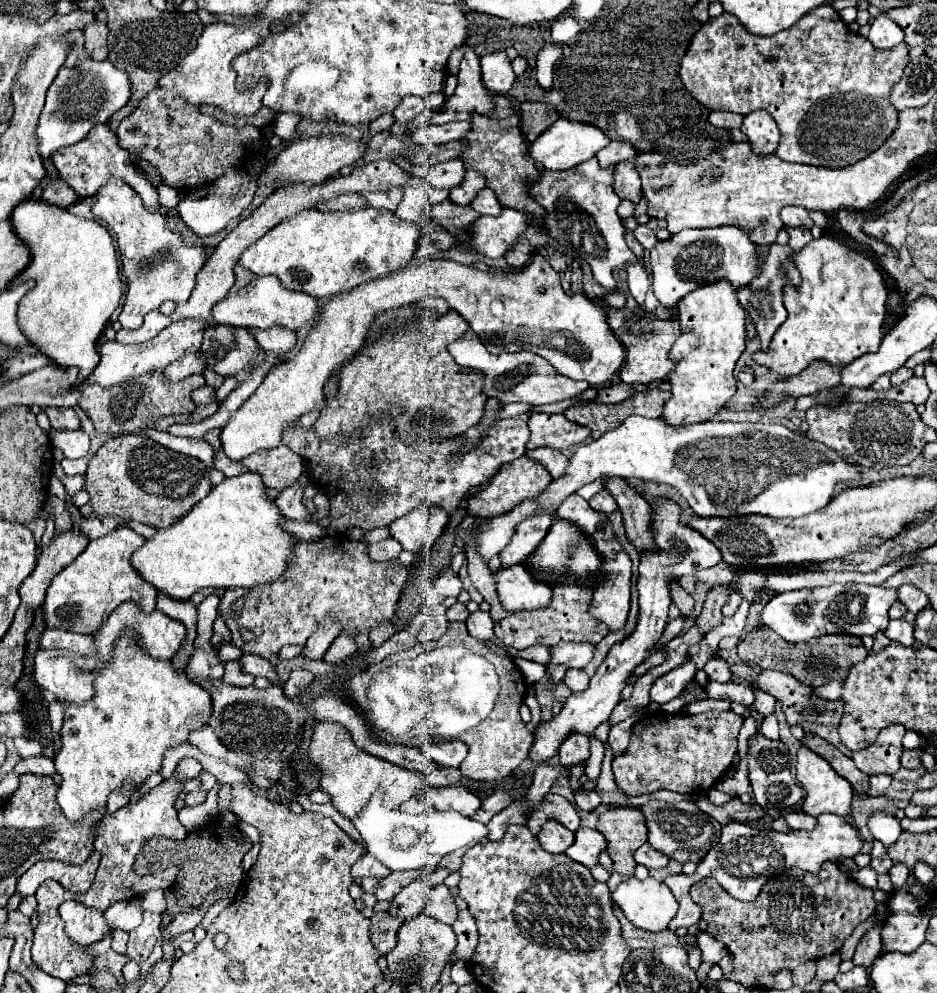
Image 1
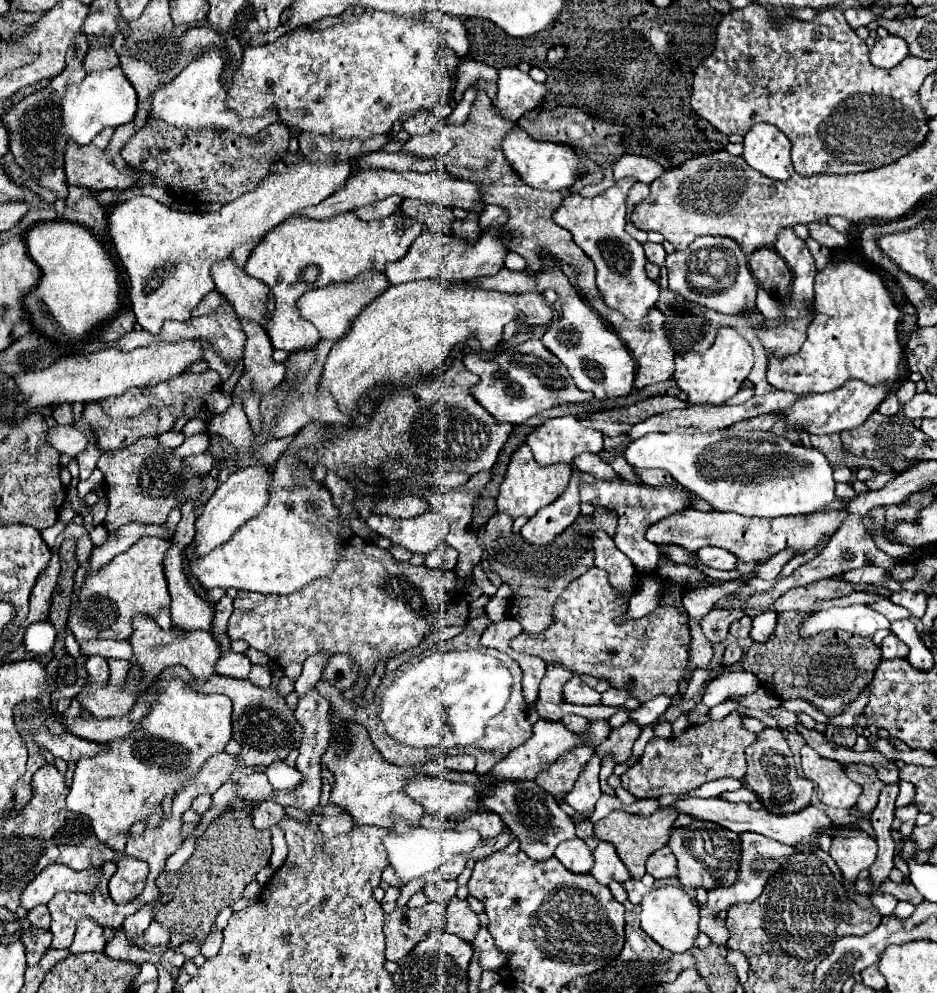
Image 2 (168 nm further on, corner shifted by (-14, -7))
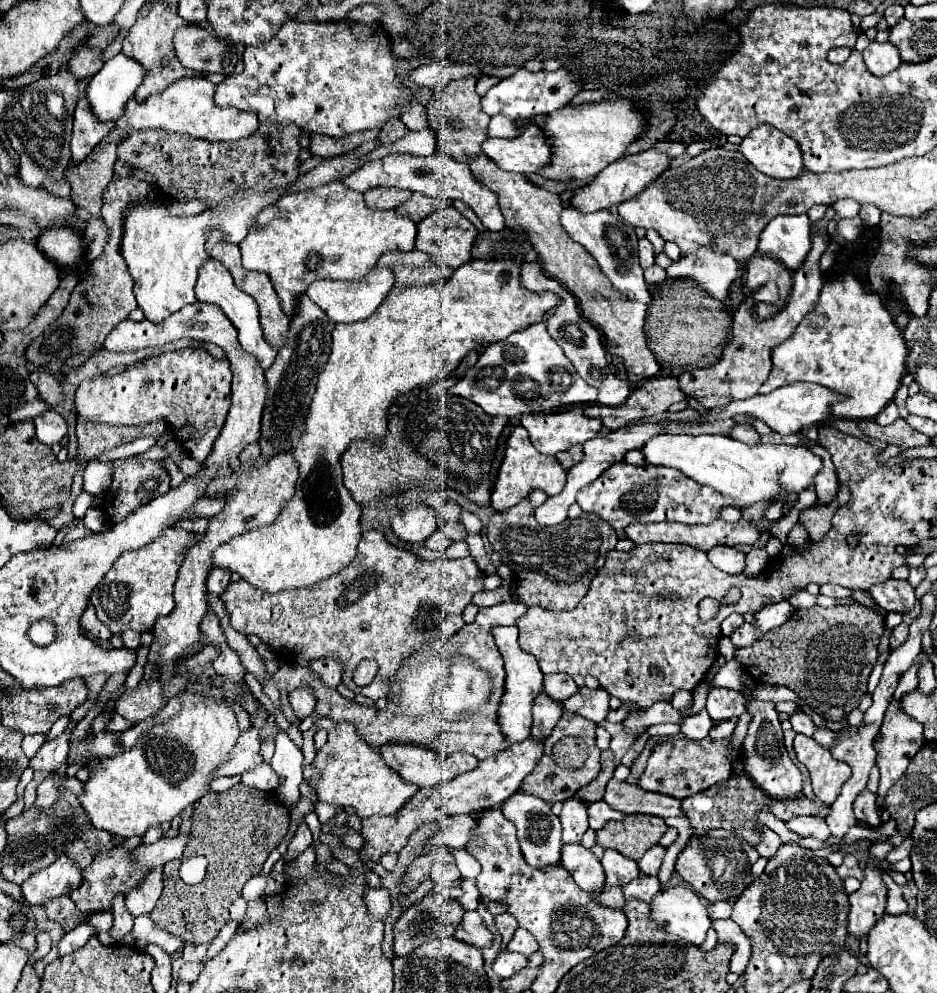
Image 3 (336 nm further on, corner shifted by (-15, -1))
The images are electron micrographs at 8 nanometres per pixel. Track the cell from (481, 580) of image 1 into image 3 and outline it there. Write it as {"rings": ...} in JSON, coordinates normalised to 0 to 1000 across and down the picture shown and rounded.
{"rings":[[[562,502],[543,516],[528,516],[518,532],[524,552],[535,558],[552,582],[556,606],[560,610],[580,610],[584,614],[609,614],[626,598],[635,578],[644,572],[648,556],[658,548],[656,536],[633,518],[620,518],[614,524],[601,524],[594,530],[577,530],[571,524],[571,512]]]}

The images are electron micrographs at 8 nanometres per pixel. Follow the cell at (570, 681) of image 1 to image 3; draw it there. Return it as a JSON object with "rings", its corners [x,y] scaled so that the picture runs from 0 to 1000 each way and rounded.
{"rings":[[[584,679],[584,681],[580,683],[580,697],[582,697],[586,703],[594,705],[594,707],[605,705],[605,703],[607,703],[609,699],[614,699],[616,695],[618,695],[616,689],[614,689],[612,683],[605,681],[605,679]]]}

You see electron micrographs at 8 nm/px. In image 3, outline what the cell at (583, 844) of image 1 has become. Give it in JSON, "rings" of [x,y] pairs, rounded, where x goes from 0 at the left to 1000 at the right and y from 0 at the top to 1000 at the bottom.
{"rings":[[[646,856],[641,870],[648,882],[648,892],[667,892],[673,886],[682,884],[680,868],[661,860],[658,856]]]}

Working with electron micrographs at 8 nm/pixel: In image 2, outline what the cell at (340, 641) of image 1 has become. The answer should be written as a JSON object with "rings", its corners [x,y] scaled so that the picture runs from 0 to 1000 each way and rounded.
{"rings":[[[356,659],[354,665],[348,669],[346,673],[346,681],[348,687],[361,691],[363,695],[374,693],[380,683],[382,683],[382,669],[378,667],[376,661],[371,659]]]}

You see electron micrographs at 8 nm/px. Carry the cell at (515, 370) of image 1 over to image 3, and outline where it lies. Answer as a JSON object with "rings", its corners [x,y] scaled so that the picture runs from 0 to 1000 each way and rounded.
{"rings":[[[580,324],[522,348],[479,395],[507,405],[522,419],[575,417],[599,409],[637,405],[637,393],[618,381],[599,348],[584,336]]]}

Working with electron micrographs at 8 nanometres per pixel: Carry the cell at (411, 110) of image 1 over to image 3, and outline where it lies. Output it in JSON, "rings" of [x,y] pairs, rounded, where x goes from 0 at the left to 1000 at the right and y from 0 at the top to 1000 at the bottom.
{"rings":[[[436,103],[434,107],[428,109],[428,123],[436,129],[436,131],[451,131],[458,127],[456,123],[456,115],[454,115],[454,107],[449,107],[447,103]]]}

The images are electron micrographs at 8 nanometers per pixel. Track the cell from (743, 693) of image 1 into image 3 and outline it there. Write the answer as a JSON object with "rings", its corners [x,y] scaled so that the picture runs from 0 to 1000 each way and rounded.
{"rings":[[[851,717],[851,719],[844,719],[844,729],[846,729],[846,735],[853,737],[853,739],[859,739],[859,741],[868,741],[870,737],[870,729],[868,725],[859,719],[859,717]]]}

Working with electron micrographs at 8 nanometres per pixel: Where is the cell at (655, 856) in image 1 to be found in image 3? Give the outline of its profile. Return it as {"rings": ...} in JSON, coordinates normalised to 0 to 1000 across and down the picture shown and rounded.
{"rings":[[[697,852],[695,856],[691,856],[686,860],[686,864],[680,866],[680,872],[686,880],[691,882],[701,882],[703,874],[705,874],[705,868],[708,868],[708,862],[710,862],[710,854],[705,852]]]}

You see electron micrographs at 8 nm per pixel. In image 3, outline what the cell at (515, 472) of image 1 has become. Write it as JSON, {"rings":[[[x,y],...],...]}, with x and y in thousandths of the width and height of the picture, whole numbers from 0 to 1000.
{"rings":[[[552,429],[541,443],[539,461],[535,465],[535,471],[533,471],[533,477],[528,483],[528,491],[524,497],[524,510],[528,514],[541,514],[541,512],[554,508],[571,491],[580,493],[584,499],[592,499],[601,493],[603,479],[605,479],[605,475],[597,469],[597,465],[592,465],[592,459],[582,459],[582,457],[573,455],[565,443],[562,433],[558,429]]]}

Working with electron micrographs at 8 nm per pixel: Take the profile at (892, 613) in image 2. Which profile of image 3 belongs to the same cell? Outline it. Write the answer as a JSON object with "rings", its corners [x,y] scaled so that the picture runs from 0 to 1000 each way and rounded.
{"rings":[[[883,586],[883,588],[876,588],[874,590],[874,598],[878,600],[887,600],[887,602],[904,602],[908,600],[908,596],[895,588],[889,588],[889,586]]]}

